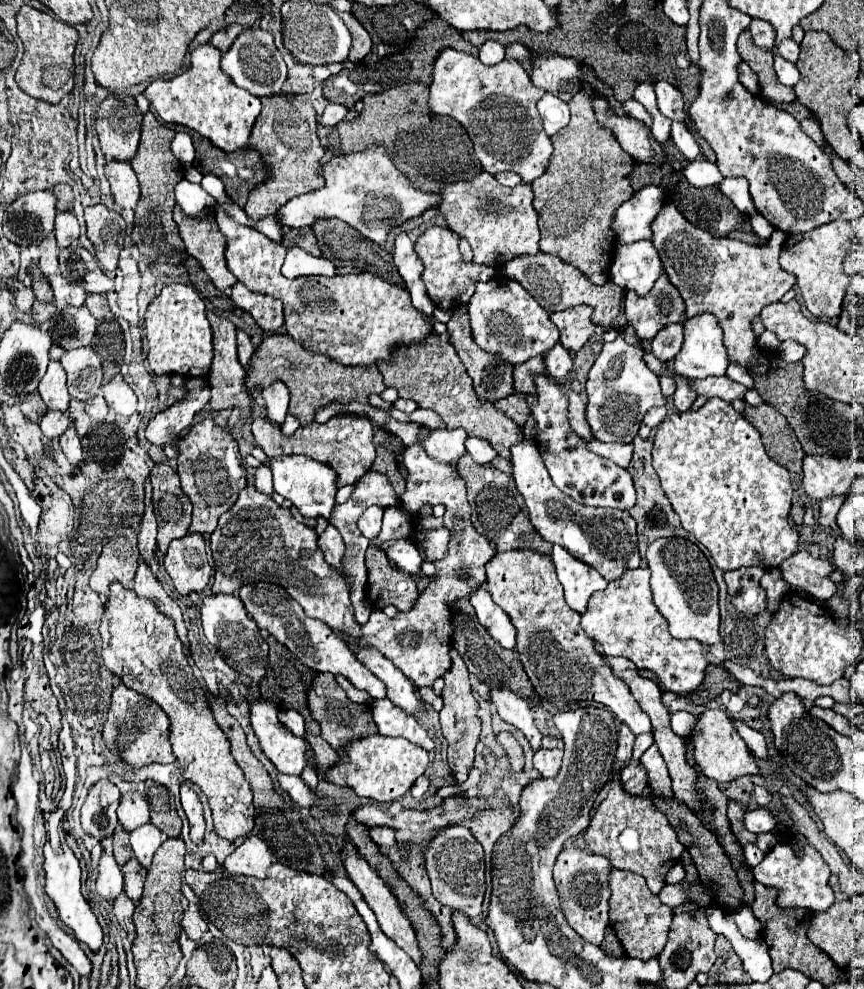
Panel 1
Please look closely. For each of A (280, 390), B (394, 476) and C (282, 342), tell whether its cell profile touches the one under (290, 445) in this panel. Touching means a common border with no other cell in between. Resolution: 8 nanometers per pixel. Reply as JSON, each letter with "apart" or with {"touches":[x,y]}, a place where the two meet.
{"A":{"touches":[270,421]},"B":{"touches":[375,457]},"C":{"touches":[306,423]}}

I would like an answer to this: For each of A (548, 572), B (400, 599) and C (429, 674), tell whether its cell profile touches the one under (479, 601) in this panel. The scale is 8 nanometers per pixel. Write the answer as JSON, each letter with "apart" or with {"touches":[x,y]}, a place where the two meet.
{"A":{"touches":[503,611]},"B":"apart","C":{"touches":[476,591]}}

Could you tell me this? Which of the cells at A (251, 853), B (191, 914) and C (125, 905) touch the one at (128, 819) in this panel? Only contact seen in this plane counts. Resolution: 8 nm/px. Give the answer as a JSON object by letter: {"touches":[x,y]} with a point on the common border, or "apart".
{"A":"apart","B":"apart","C":"apart"}

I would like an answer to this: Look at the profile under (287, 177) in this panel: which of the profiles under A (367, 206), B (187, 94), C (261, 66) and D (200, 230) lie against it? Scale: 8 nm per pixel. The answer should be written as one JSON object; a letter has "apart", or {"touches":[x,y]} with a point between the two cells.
{"A":{"touches":[305,193]},"B":{"touches":[254,122]},"C":{"touches":[271,94]},"D":"apart"}

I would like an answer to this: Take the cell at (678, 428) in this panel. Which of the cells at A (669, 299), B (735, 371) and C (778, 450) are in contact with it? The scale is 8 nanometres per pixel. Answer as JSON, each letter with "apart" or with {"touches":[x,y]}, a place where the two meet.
{"A":"apart","B":"apart","C":{"touches":[764,447]}}

